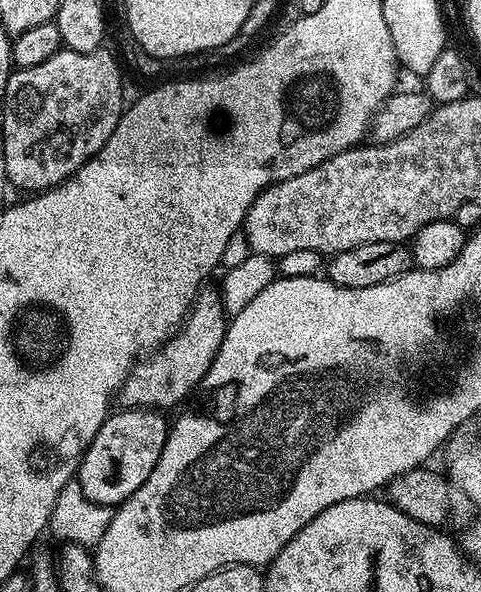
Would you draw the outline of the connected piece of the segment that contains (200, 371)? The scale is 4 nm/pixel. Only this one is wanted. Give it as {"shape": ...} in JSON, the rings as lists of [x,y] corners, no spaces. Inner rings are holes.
{"shape":[[[201,290],[196,296],[188,318],[181,325],[180,330],[151,356],[149,363],[137,362],[126,381],[120,387],[118,399],[125,408],[150,407],[165,409],[180,403],[196,386],[204,383],[204,375],[210,369],[218,349],[222,345],[226,316],[224,306],[220,300],[219,290]]]}

